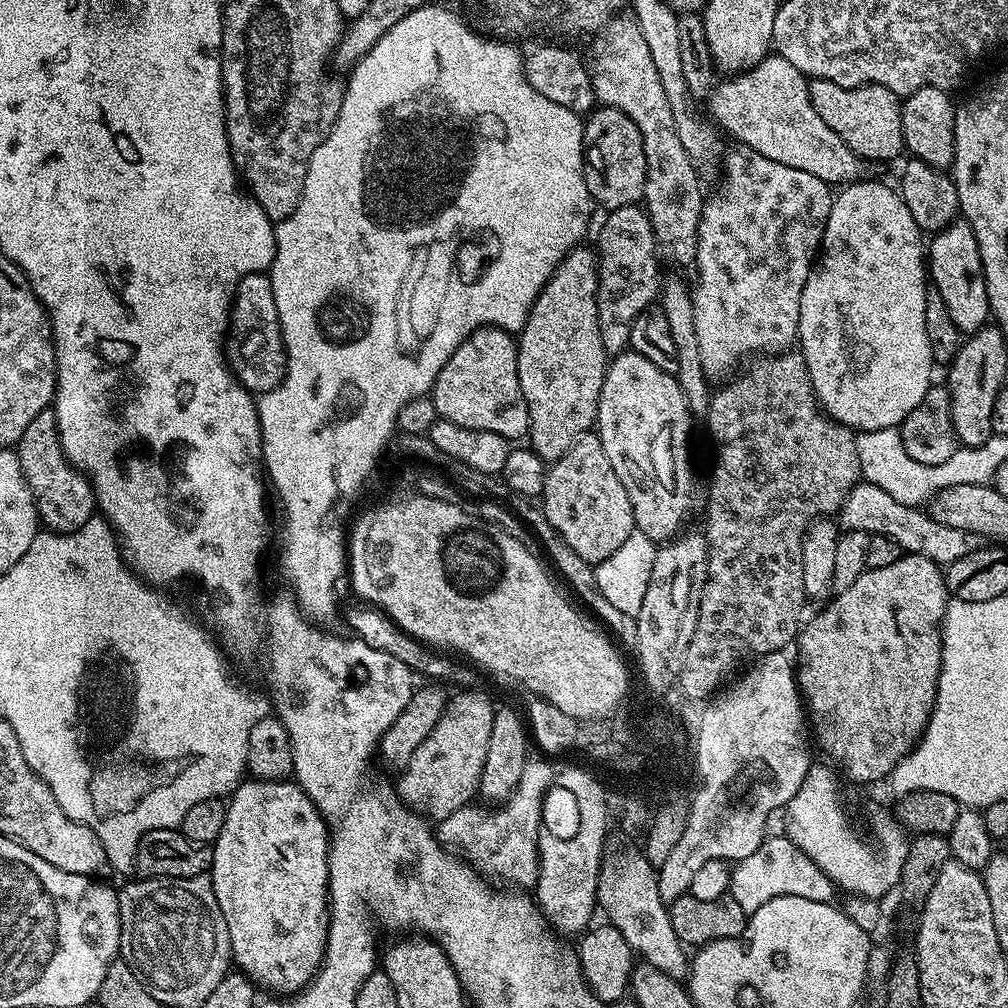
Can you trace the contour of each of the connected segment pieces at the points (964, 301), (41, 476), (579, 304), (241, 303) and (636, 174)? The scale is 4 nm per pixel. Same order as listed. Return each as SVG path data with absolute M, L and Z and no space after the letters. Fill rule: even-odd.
M963 218L953 220L950 226L935 233L926 248L926 268L930 273L930 280L942 294L942 302L946 302L946 310L950 310L950 318L954 318L954 326L958 326L961 334L979 332L990 320L988 295L986 294L986 278L982 266L982 254L978 250L978 238L970 226L970 222Z
M51 407L44 408L30 426L22 434L19 444L14 450L22 462L22 474L30 486L30 490L36 499L36 513L40 515L41 525L49 532L77 532L86 522L90 522L92 516L97 515L96 495L92 489L91 482L83 472L70 463L60 445L58 438L58 426L56 425L56 414Z
M584 247L571 248L564 255L560 265L544 283L543 290L532 303L528 320L518 333L518 382L522 386L522 398L526 398L528 407L527 439L532 451L538 453L545 462L562 458L562 454L570 450L573 442L595 425L604 370L609 362L598 326L596 291L600 279L596 273L596 254L591 247Z
M255 272L236 284L232 310L229 313L229 329L231 335L243 336L241 342L231 337L225 345L225 360L236 380L258 396L276 389L285 376L288 356L285 354L284 339L281 338L272 280L267 273Z
M600 106L584 120L584 181L593 201L604 210L643 201L646 150L642 146L642 130L622 110Z

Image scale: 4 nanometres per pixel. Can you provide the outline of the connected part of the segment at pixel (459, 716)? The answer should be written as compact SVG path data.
M460 690L447 701L444 713L438 719L434 730L427 735L426 740L418 746L410 758L407 767L399 774L398 796L409 808L419 810L429 821L445 820L454 810L467 808L477 799L480 792L480 775L486 761L489 749L491 723L494 722L494 703L484 690Z

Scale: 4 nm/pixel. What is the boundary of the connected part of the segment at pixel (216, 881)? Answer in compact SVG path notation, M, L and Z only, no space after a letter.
M245 779L231 793L226 804L226 822L222 826L222 834L218 834L216 843L212 848L212 889L214 898L218 898L218 906L222 910L222 918L226 918L226 930L230 930L230 946L235 967L247 977L253 985L261 984L269 988L272 994L288 992L296 994L308 987L316 979L323 963L324 948L328 945L328 922L330 919L330 901L328 898L328 846L330 833L324 817L310 802L310 798L300 788L299 784L288 780L253 780Z

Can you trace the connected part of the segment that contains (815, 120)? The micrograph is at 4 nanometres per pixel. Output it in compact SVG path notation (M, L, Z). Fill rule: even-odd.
M769 54L764 57L761 64L755 64L747 72L729 75L713 87L710 97L713 116L711 119L721 129L724 127L743 147L751 148L753 152L762 154L779 164L806 170L806 174L814 174L814 178L822 178L822 182L830 186L840 186L845 182L861 179L861 157L851 152L842 142L842 138L838 138L838 134L834 134L834 130L830 130L830 126L822 122L818 110L814 110L814 102L810 102L808 81L809 77L800 72L798 66L790 66L786 58Z

